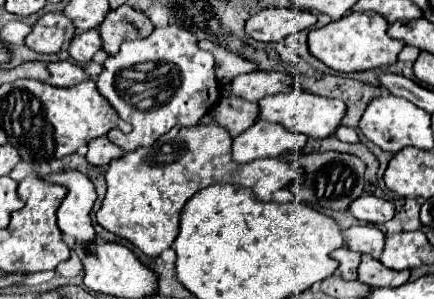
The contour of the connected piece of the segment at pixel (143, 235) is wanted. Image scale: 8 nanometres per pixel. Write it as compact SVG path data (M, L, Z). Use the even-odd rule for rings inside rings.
M216 122L192 128L176 126L168 134L160 136L150 148L128 152L108 166L108 192L96 220L108 232L128 240L146 256L156 258L176 240L180 230L180 212L198 190L218 182L230 182L248 186L256 192L258 200L270 202L272 192L290 186L298 176L300 170L296 164L274 158L262 158L248 164L234 162L232 136Z

